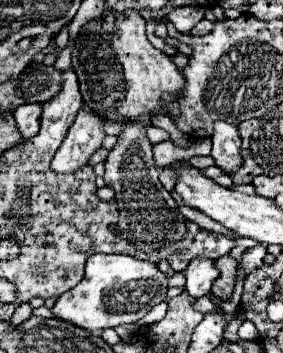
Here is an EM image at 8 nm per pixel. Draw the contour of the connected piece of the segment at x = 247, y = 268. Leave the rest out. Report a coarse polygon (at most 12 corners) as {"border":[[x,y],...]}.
{"border":[[266,246],[248,248],[238,264],[238,272],[258,270],[266,256]]}

